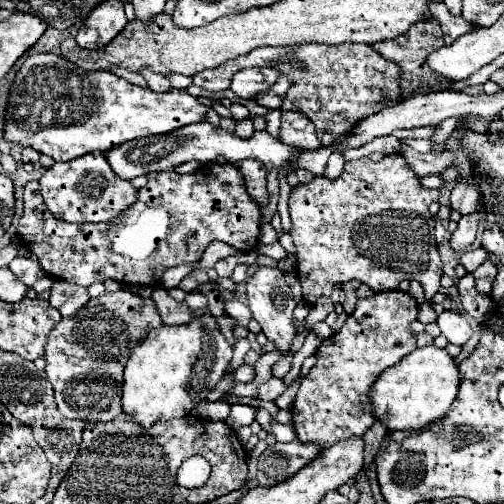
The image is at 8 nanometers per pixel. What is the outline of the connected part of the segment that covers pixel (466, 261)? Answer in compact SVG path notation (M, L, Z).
M474 249L474 251L466 251L464 255L462 255L462 259L460 259L460 263L466 267L466 271L474 271L474 269L478 269L484 261L486 261L486 251L482 251L482 249Z

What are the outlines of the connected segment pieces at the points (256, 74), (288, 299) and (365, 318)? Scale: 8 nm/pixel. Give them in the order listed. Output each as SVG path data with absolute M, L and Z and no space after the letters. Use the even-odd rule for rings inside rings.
M252 67L252 69L242 69L232 77L232 93L238 95L240 99L250 99L260 91L266 91L272 87L278 79L278 73L270 67Z
M266 265L258 267L256 273L246 283L246 295L248 295L248 307L252 311L252 317L260 323L262 333L276 345L276 349L288 351L296 335L296 329L292 325L292 311L296 303L284 279L284 273L278 267L266 267Z
M392 290L376 293L370 299L358 299L354 313L350 313L342 329L318 347L316 365L302 379L296 393L290 413L302 443L314 443L320 449L328 449L342 439L366 435L374 423L366 393L386 367L396 365L402 355L416 349L416 335L410 331L410 323L416 319L418 303L410 294Z

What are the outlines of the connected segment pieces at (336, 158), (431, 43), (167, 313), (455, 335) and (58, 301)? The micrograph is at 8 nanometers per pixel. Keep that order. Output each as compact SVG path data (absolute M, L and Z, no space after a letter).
M332 153L332 155L330 155L330 159L328 159L328 165L326 165L324 175L326 175L326 177L336 179L336 177L342 173L344 163L346 163L346 161L344 161L344 157L342 157L340 153Z
M424 19L424 21L414 23L402 37L378 41L372 47L378 49L378 53L382 57L386 57L388 61L394 61L402 69L400 89L412 93L412 91L416 91L420 87L426 87L426 85L432 87L432 89L426 89L426 91L442 91L442 89L448 87L448 81L442 81L442 77L438 77L436 73L430 73L430 69L424 67L424 61L426 61L428 53L432 53L434 49L440 49L442 45L444 45L444 39L442 39L442 29L440 29L438 21L436 19Z
M156 287L156 289L154 289L152 299L154 299L154 303L158 305L160 317L162 317L162 321L164 321L166 325L182 325L182 323L188 323L192 317L210 313L207 307L197 310L188 309L186 303L174 301L174 299L166 293L166 289L162 289L162 287Z
M444 311L442 315L438 315L436 323L438 323L442 335L448 339L448 343L464 345L472 335L472 329L470 329L468 321L456 311Z
M56 281L50 289L48 301L62 313L62 317L68 317L80 307L84 307L90 301L90 295L88 295L88 289L82 285L74 285L68 281Z

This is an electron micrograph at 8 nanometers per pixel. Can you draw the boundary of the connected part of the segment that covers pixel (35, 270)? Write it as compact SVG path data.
M16 257L8 267L10 267L12 273L14 273L24 285L28 285L28 287L32 287L32 285L34 285L36 281L40 281L42 277L46 277L46 273L44 273L44 269L40 267L40 263L38 263L38 261L32 261L32 259L28 259L28 257Z

